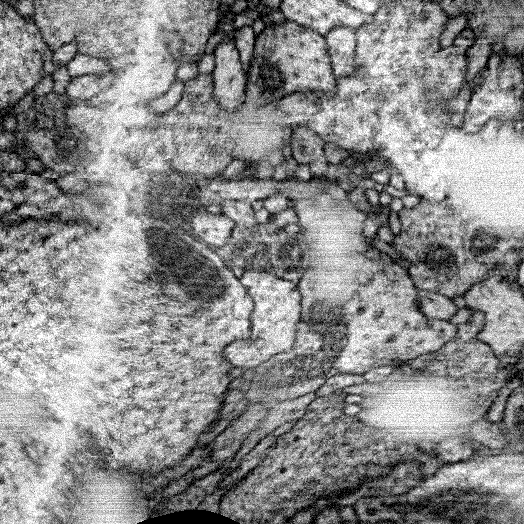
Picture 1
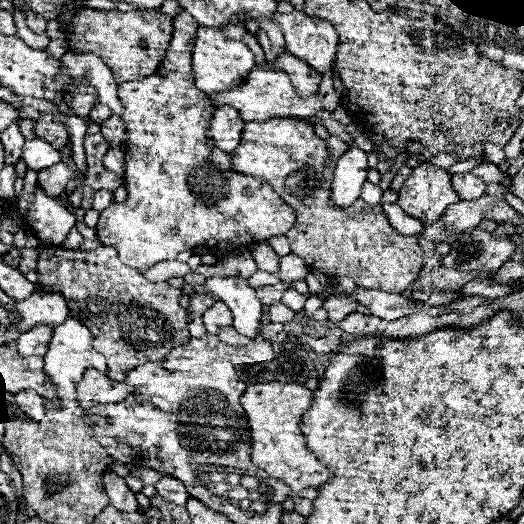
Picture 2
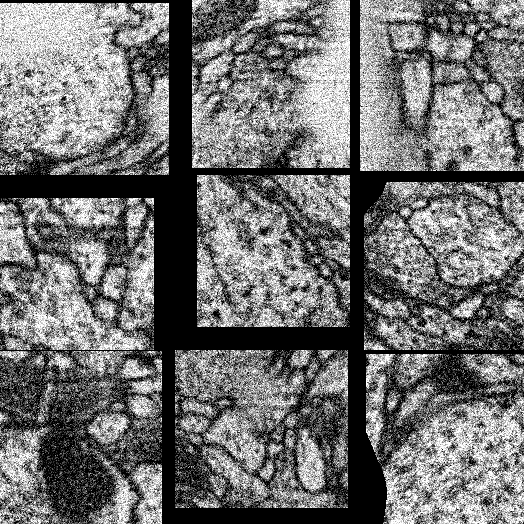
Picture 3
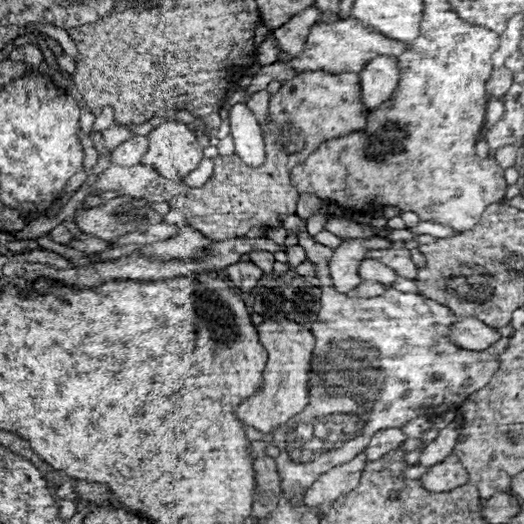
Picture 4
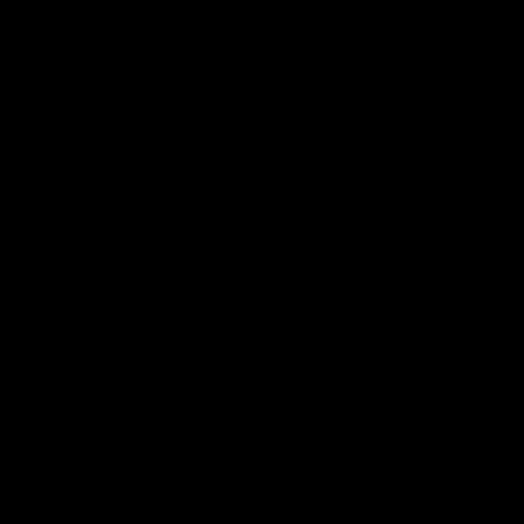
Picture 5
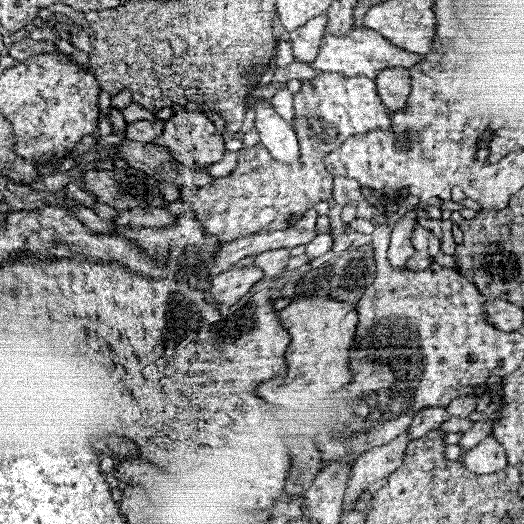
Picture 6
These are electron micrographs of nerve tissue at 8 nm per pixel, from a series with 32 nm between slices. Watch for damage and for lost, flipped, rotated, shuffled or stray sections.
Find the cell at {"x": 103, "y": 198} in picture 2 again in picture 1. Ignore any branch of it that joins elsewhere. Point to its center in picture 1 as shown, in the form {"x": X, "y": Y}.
{"x": 489, "y": 133}

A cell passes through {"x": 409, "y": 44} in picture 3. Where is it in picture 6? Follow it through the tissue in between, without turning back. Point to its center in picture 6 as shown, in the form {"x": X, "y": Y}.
{"x": 425, "y": 336}

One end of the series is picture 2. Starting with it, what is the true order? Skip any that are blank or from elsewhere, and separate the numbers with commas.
2, 4, 6, 1, 3

